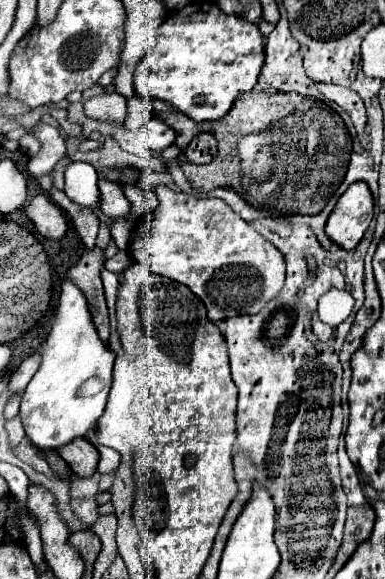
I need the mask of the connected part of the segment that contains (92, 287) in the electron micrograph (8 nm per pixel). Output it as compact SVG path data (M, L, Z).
M95 247L93 251L87 251L75 267L69 269L69 279L81 289L81 293L87 299L95 329L99 333L99 339L107 343L109 339L109 313L105 305L105 295L103 295L103 285L99 271L103 267L103 251Z

